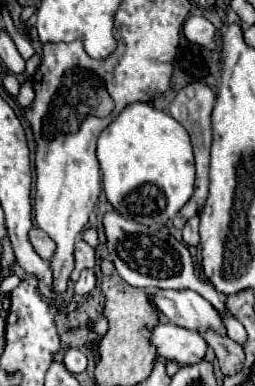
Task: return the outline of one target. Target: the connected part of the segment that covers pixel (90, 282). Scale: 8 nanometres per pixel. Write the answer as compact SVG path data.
M83 270L81 272L81 278L75 282L75 292L85 296L89 294L97 284L97 278L95 278L95 270Z

